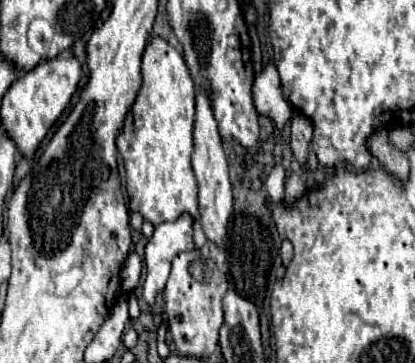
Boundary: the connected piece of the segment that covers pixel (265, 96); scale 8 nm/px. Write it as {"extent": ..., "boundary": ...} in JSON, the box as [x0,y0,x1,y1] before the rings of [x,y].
{"extent":[253,64,293,128],"boundary":[[[269,64],[253,82],[253,102],[259,114],[265,114],[275,120],[279,128],[285,126],[285,122],[291,118],[293,110],[289,102],[281,94],[279,74],[273,64]]]}

